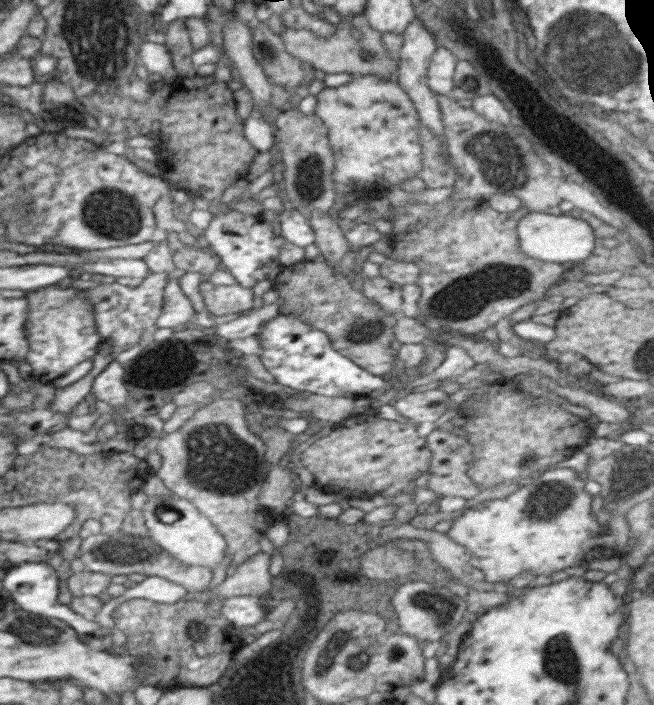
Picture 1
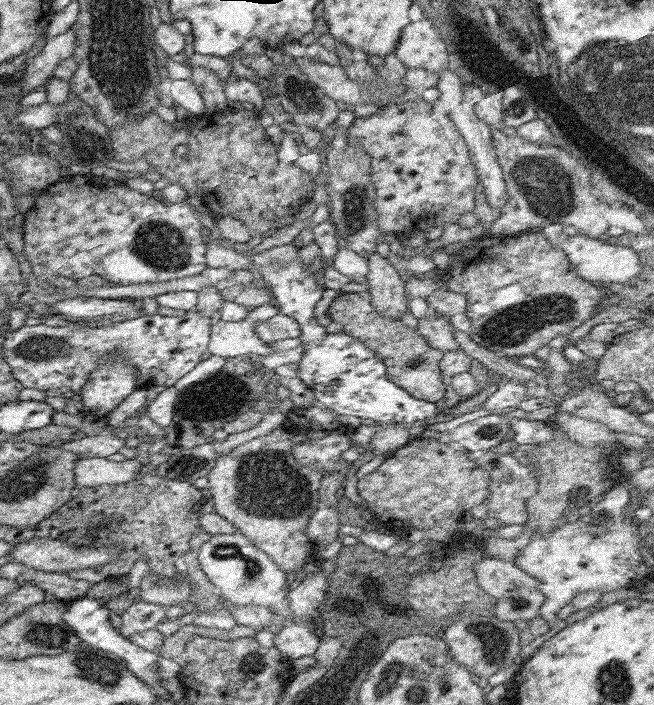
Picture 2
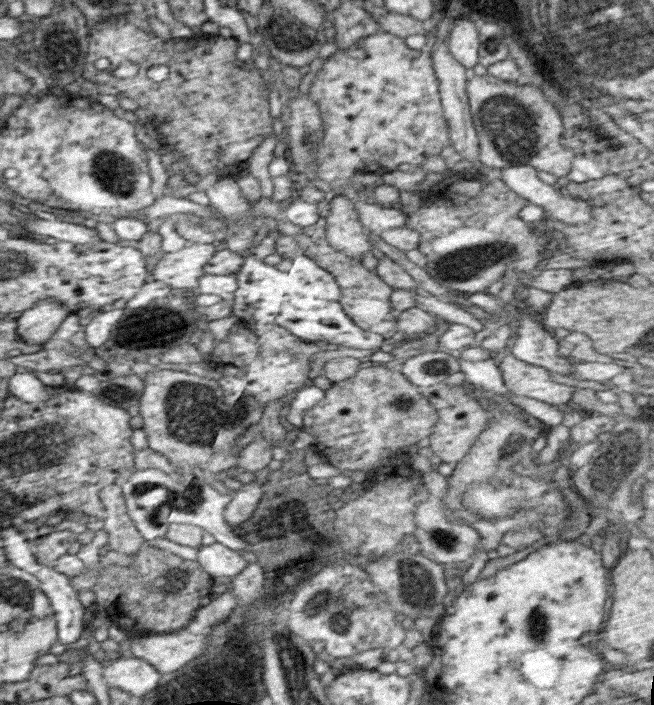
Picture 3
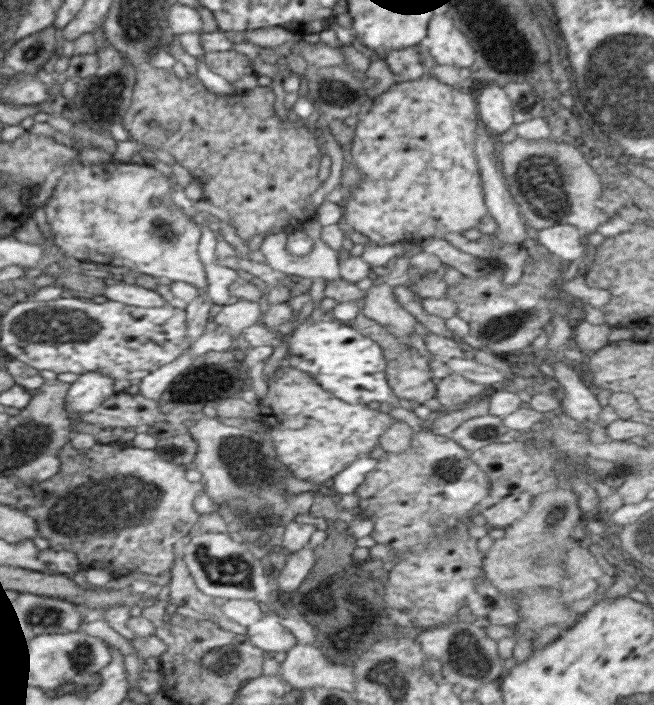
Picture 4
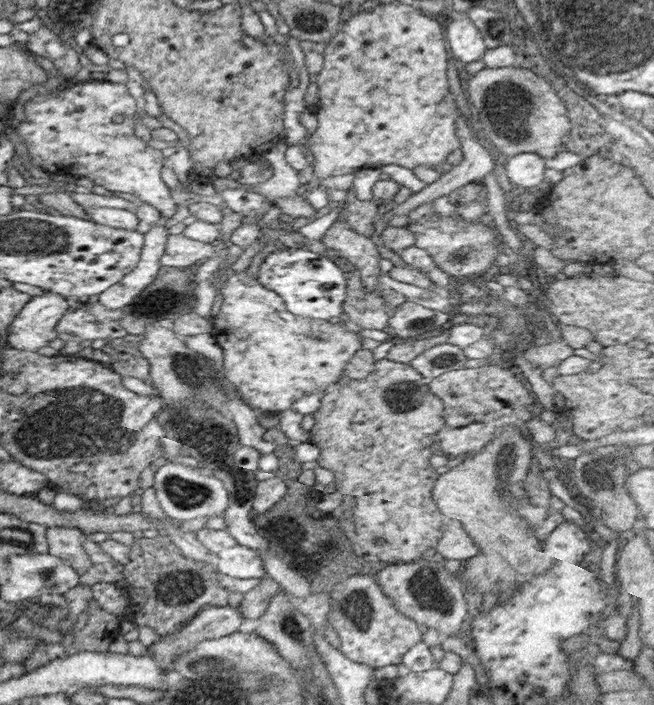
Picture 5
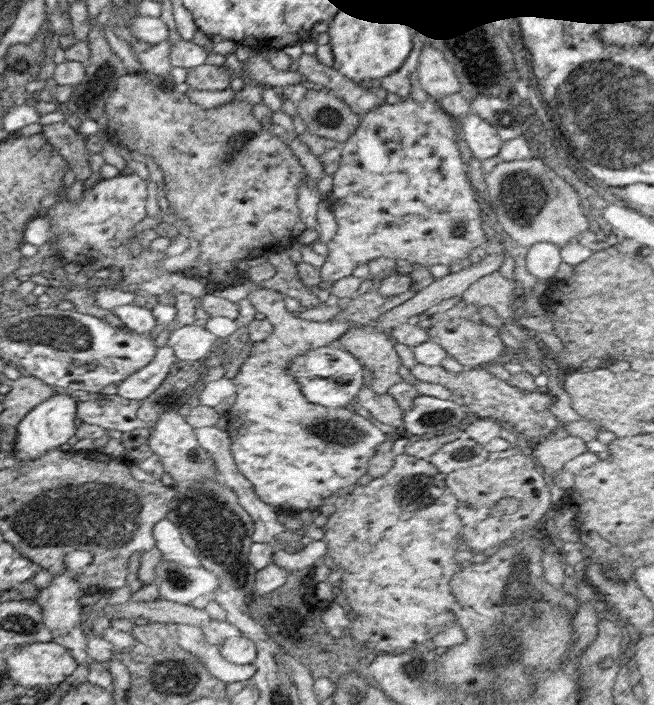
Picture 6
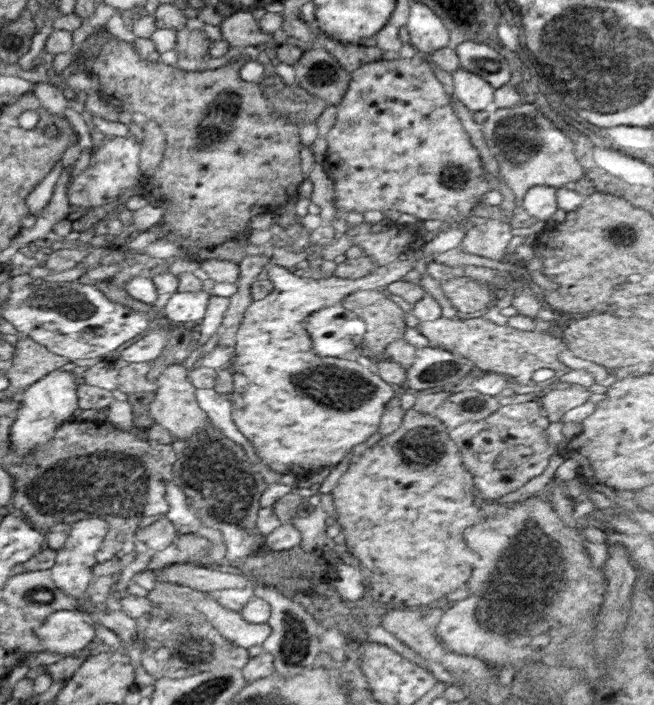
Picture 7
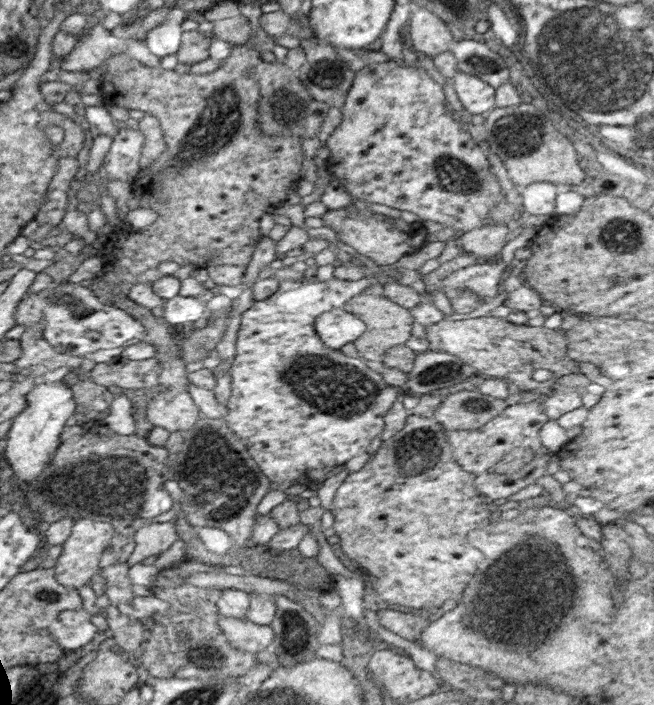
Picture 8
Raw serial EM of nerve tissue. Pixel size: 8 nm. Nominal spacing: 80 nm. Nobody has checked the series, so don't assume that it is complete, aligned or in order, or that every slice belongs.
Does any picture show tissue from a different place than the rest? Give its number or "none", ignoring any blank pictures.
none

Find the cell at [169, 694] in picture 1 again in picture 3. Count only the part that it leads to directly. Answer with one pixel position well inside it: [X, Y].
[169, 651]

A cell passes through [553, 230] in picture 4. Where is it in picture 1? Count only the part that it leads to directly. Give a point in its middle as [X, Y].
[562, 240]

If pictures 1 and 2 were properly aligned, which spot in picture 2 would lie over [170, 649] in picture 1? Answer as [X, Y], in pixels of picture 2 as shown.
[224, 678]

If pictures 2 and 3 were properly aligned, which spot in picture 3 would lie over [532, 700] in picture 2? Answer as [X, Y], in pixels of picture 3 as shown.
[451, 638]

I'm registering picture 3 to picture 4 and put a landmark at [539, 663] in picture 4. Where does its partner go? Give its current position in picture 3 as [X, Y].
[485, 602]

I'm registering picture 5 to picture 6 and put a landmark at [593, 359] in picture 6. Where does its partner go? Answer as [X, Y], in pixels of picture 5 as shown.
[578, 266]

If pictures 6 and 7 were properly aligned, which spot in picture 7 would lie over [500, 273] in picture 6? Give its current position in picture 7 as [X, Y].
[496, 222]

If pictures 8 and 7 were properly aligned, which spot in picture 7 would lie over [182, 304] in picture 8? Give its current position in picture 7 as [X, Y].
[182, 304]

